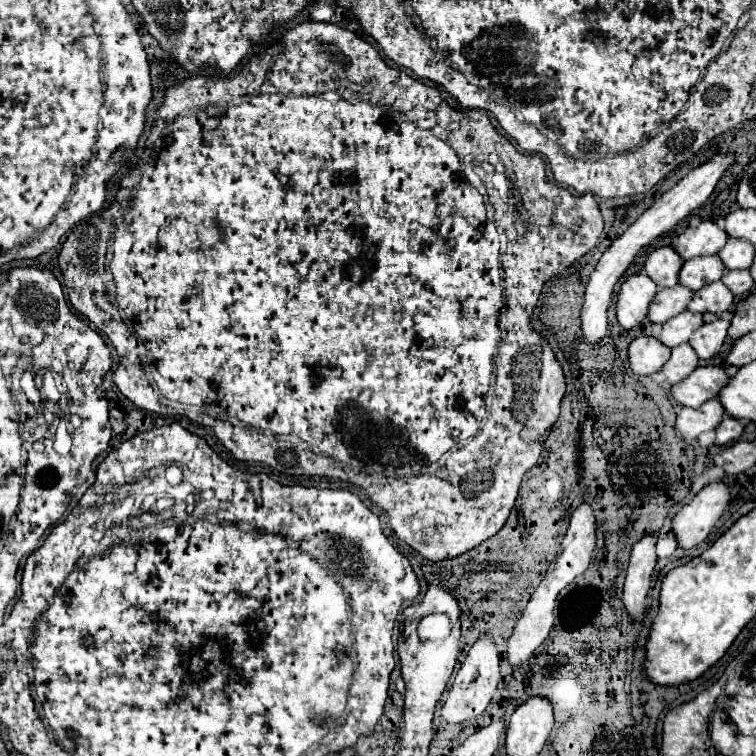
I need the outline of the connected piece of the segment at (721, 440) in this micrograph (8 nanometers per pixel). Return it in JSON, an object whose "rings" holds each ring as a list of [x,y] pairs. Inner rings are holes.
{"rings":[[[724,417],[722,423],[716,427],[716,445],[728,445],[732,441],[736,441],[740,435],[744,433],[744,425],[740,421],[736,421],[736,417]]]}

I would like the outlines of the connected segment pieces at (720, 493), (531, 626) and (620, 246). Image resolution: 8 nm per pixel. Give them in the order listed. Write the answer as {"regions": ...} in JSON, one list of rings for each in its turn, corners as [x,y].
{"regions":[[[[726,483],[706,485],[684,509],[674,517],[672,529],[680,547],[690,549],[702,543],[716,521],[722,517],[730,503],[730,489]]],[[[582,503],[570,517],[570,527],[564,535],[562,549],[556,563],[546,571],[546,577],[540,581],[538,589],[532,593],[522,617],[518,619],[514,627],[512,637],[508,639],[508,661],[512,667],[518,667],[524,659],[528,659],[548,637],[550,629],[554,627],[554,609],[556,609],[558,593],[588,569],[594,557],[594,549],[596,549],[596,517],[594,517],[592,507]]],[[[714,155],[710,161],[702,163],[700,167],[692,169],[684,179],[680,179],[668,193],[664,193],[660,199],[654,201],[654,205],[650,209],[646,209],[638,221],[634,225],[630,225],[600,257],[596,269],[592,271],[588,283],[586,283],[586,295],[584,295],[584,307],[582,307],[582,331],[588,343],[596,343],[600,341],[606,333],[608,333],[608,307],[612,303],[614,297],[614,287],[620,281],[620,277],[624,275],[624,271],[636,261],[638,253],[642,249],[646,249],[654,239],[658,239],[660,235],[668,233],[672,227],[676,227],[686,215],[690,215],[696,207],[700,207],[714,191],[720,175],[724,173],[726,167],[732,165],[732,157],[724,157],[724,155]]]]}

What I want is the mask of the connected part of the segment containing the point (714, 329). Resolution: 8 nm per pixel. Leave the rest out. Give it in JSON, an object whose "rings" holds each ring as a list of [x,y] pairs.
{"rings":[[[718,319],[714,323],[706,323],[700,329],[696,329],[690,337],[690,345],[696,351],[696,355],[704,361],[718,357],[722,351],[728,327],[730,327],[730,321]]]}

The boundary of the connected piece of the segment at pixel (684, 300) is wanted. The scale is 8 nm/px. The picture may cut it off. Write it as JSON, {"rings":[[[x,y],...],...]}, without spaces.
{"rings":[[[676,285],[670,289],[660,289],[650,305],[648,311],[648,319],[652,323],[666,323],[668,319],[676,317],[678,313],[682,313],[688,303],[692,301],[694,291],[684,289],[684,285]]]}

